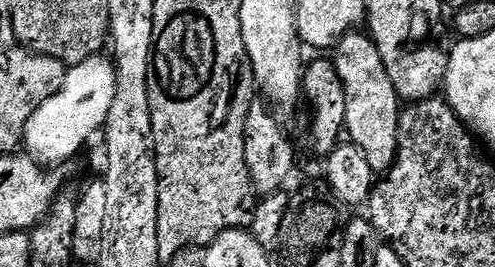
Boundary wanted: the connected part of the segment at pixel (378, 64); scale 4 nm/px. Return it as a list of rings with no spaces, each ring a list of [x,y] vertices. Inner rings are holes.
[[[347,33],[336,46],[338,73],[347,95],[345,132],[350,133],[352,144],[364,151],[375,175],[385,175],[398,160],[400,100],[373,36],[363,33]]]

